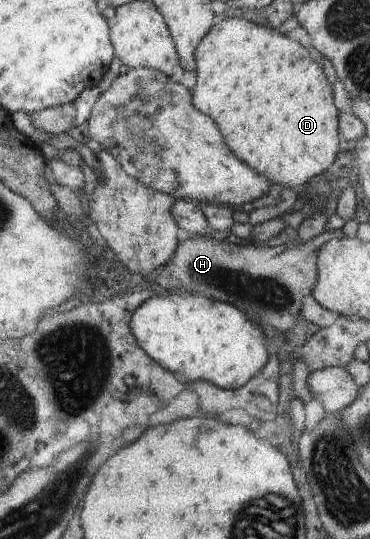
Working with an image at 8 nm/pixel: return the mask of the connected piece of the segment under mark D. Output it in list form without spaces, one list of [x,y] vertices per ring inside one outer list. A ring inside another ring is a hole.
[[[230,17],[202,37],[194,62],[196,81],[191,99],[195,109],[219,121],[219,129],[227,133],[227,145],[239,153],[238,160],[243,157],[247,165],[255,165],[255,171],[279,189],[303,186],[311,177],[332,169],[343,147],[337,129],[337,109],[333,105],[332,87],[323,69],[311,61],[306,47],[276,30],[263,29],[242,17]]]

